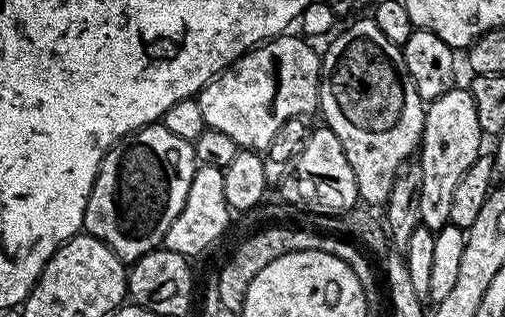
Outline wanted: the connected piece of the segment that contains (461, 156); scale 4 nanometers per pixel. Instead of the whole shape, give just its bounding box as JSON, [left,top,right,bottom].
[417,87,485,231]

